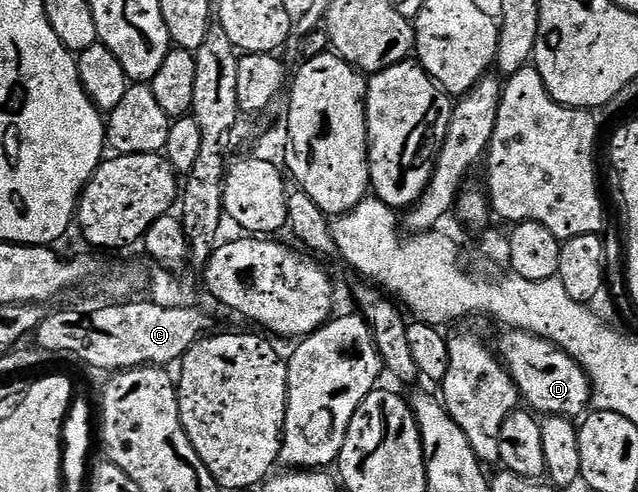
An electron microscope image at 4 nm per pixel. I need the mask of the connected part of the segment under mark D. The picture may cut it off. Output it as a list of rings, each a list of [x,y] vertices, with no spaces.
[[[508,330],[503,334],[507,335],[500,337],[497,354],[503,360],[503,366],[513,377],[522,402],[532,412],[543,417],[549,415],[576,417],[575,415],[582,416],[588,410],[591,403],[591,381],[579,363],[573,361],[563,350],[547,339],[524,331]]]

